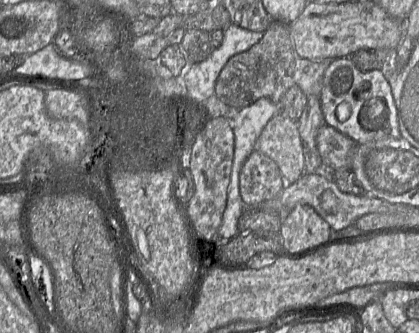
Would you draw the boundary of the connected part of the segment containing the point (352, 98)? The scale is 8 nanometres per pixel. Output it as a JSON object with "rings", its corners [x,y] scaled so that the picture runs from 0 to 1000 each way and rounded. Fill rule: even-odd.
{"rings":[[[835,171],[790,180],[771,228],[761,300],[778,372],[835,411],[850,432],[959,411],[933,261],[907,207],[864,216]],[[814,309],[835,321],[835,348],[826,363],[811,363],[802,342]]]}

